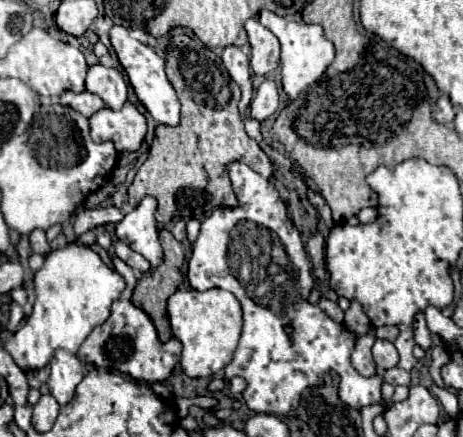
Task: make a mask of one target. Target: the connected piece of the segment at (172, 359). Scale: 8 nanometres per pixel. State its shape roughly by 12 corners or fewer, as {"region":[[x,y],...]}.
{"region":[[110,254],[126,290],[78,350],[82,362],[166,380],[180,342],[158,342],[130,298],[136,278]]}

